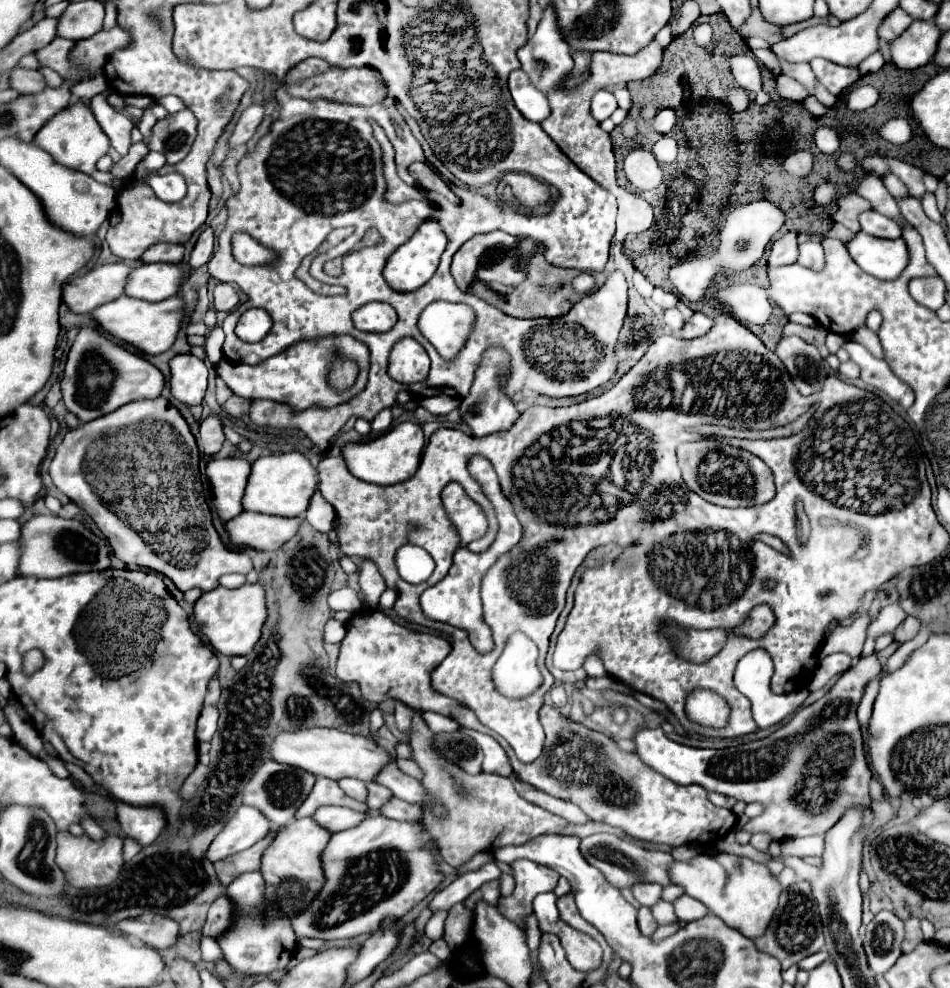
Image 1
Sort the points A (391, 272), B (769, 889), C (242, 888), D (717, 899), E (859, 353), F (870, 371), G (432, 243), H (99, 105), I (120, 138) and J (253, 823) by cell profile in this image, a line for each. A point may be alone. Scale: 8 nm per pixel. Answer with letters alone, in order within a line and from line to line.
A G
B D
C
E F
H I
J

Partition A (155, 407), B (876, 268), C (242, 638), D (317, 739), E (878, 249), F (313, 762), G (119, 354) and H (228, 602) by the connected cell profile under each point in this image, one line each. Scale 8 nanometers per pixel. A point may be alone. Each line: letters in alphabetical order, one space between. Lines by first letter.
A
B E
C H
D F
G

